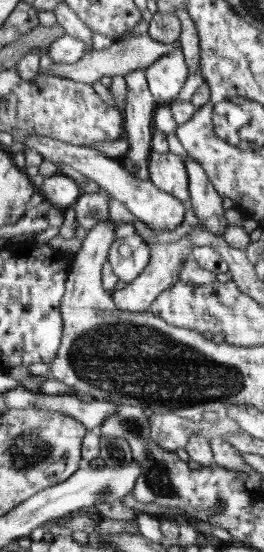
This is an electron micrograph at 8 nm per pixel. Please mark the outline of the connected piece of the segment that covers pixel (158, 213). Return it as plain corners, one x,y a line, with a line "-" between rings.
28,135
23,144
26,149
36,150
38,154
43,156
44,160
53,161
57,164
69,164
86,178
94,180
101,190
109,192
118,202
122,202
130,213
140,222
147,224
150,230
172,230
184,221
185,203
156,188
151,181
138,178
138,176
126,170
122,162
104,155
91,146
76,146
42,135

